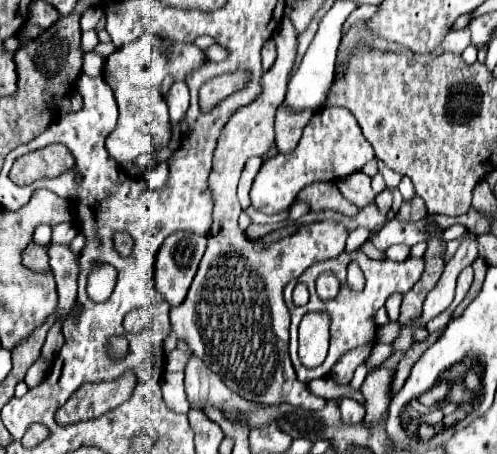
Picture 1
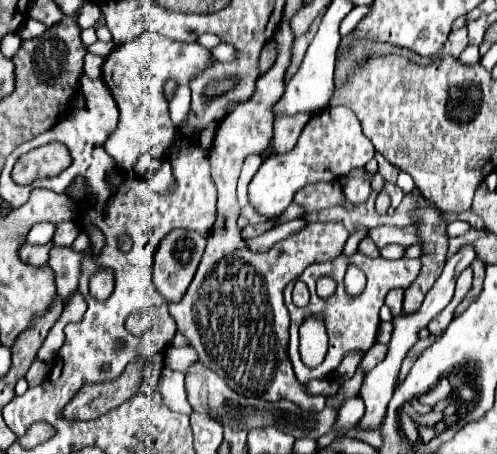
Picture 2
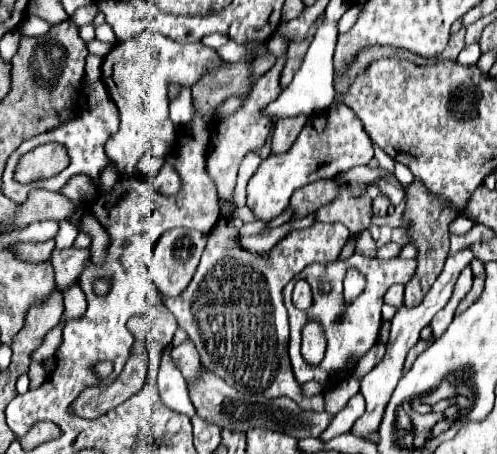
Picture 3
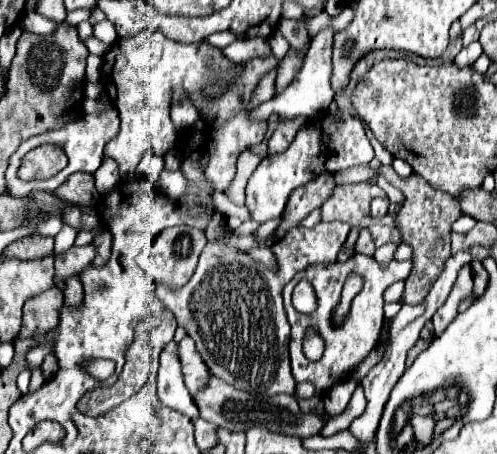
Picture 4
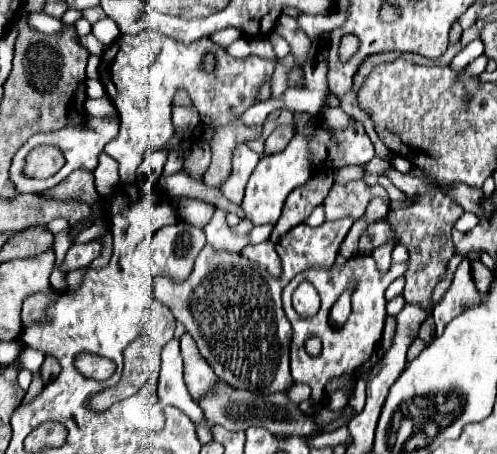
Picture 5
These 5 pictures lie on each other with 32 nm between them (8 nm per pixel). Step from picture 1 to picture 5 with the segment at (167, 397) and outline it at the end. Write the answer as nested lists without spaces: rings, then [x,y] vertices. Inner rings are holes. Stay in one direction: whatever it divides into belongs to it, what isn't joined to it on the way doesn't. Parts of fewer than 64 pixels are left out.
[[[172,338],[164,350],[162,350],[162,370],[158,380],[158,396],[162,404],[172,404],[186,412],[186,416],[194,424],[202,424],[204,412],[200,412],[200,404],[192,400],[184,380],[182,380],[182,356],[180,356],[180,344],[176,338]]]

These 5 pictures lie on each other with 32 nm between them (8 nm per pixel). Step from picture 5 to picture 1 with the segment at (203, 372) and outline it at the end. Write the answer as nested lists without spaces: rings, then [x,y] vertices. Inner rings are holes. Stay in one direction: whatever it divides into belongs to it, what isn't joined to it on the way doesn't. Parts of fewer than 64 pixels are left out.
[[[180,348],[168,352],[168,356],[166,356],[166,370],[172,370],[172,372],[180,370],[180,372],[184,372],[184,368],[186,368],[186,364],[188,364],[188,360],[192,356],[194,354],[190,350],[180,350]]]

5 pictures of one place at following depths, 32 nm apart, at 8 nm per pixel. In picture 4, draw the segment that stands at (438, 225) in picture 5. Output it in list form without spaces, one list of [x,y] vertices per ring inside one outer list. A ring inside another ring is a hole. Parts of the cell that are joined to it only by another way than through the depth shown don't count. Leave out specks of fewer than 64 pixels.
[[[359,165],[339,171],[334,174],[334,180],[337,185],[347,183],[367,182],[375,176],[384,176],[390,184],[394,184],[402,194],[406,196],[404,206],[396,212],[396,228],[400,230],[402,242],[412,248],[412,272],[406,280],[406,290],[404,290],[404,302],[406,304],[422,304],[436,282],[436,276],[444,270],[444,264],[450,252],[450,232],[452,224],[462,216],[462,208],[452,196],[444,196],[444,192],[436,192],[432,186],[428,186],[426,180],[420,180],[416,174],[402,178],[394,172],[394,168],[382,166],[378,172],[374,172],[368,165]]]

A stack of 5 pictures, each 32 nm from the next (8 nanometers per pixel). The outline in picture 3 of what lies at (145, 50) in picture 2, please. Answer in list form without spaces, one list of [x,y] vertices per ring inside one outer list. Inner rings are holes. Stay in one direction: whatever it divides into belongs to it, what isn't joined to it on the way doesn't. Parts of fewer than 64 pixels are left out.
[[[142,30],[132,40],[116,40],[110,54],[104,56],[102,84],[106,86],[112,102],[120,110],[120,130],[106,142],[106,156],[116,162],[118,172],[132,176],[144,152],[158,154],[160,158],[172,148],[176,130],[168,118],[168,86],[180,84],[192,88],[210,70],[224,66],[214,48],[196,44],[174,42],[158,30]],[[148,46],[148,60],[142,60],[142,48]]]

